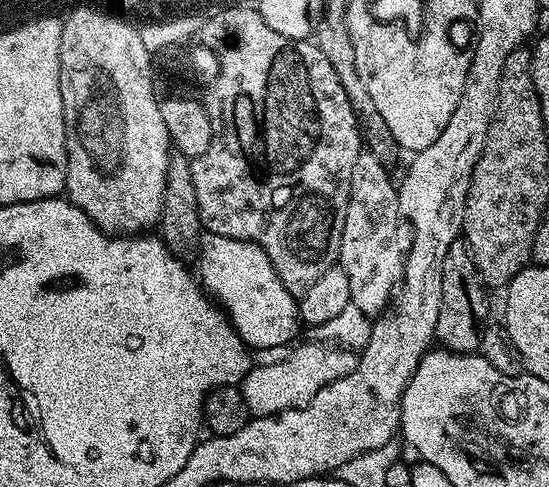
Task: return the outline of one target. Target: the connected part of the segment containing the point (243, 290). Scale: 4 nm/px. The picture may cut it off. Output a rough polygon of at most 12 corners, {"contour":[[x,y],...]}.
{"contour":[[206,234],[203,289],[251,349],[284,346],[298,300],[258,244]]}

